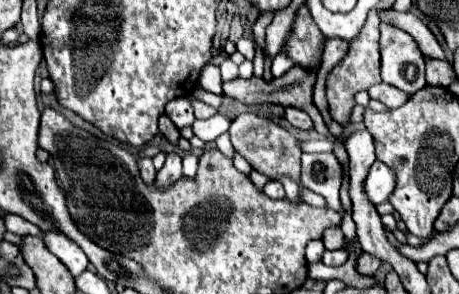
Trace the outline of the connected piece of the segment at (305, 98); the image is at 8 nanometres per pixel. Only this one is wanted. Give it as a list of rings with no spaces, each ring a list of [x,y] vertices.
[[[297,66],[297,70],[289,70],[289,74],[285,78],[273,78],[271,82],[263,82],[261,78],[249,78],[249,80],[243,80],[243,78],[235,78],[231,82],[223,82],[223,94],[237,100],[237,102],[243,102],[243,104],[261,104],[261,102],[275,102],[275,104],[281,104],[281,106],[295,106],[295,108],[301,108],[305,112],[309,112],[313,124],[315,124],[315,130],[321,132],[321,134],[331,137],[331,133],[317,106],[313,104],[313,84],[315,84],[315,74],[305,74],[305,70],[301,70],[301,66]]]

